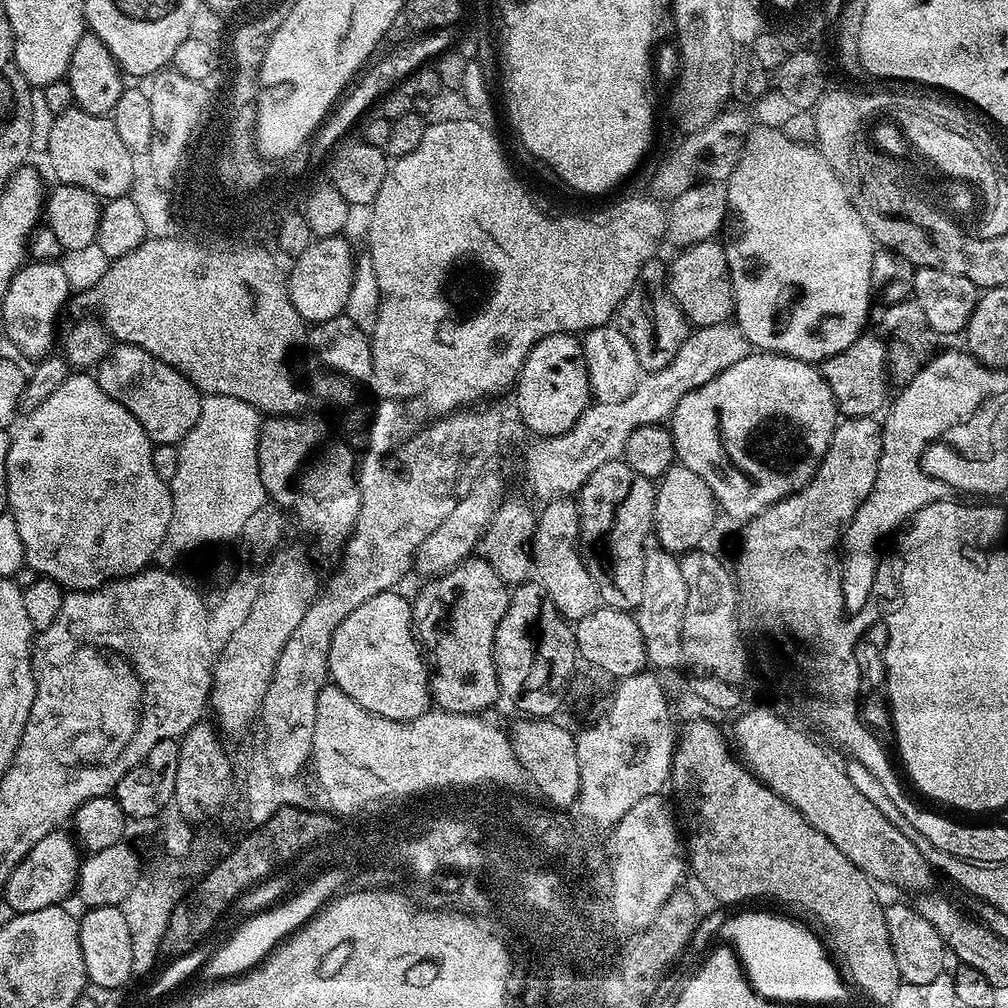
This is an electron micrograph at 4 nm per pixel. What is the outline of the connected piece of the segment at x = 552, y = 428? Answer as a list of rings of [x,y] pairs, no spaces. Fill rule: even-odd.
[[[566,332],[542,338],[542,342],[538,342],[524,359],[514,385],[515,392],[520,420],[530,431],[536,432],[532,434],[547,438],[569,432],[594,400],[583,343]]]

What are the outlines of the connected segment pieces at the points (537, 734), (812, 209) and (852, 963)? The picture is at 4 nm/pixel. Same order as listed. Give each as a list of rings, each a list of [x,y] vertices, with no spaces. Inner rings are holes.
[[[520,718],[513,728],[510,728],[512,749],[518,758],[523,775],[532,779],[532,784],[549,800],[547,802],[553,809],[567,809],[568,788],[572,788],[581,779],[578,770],[578,750],[576,737],[567,732],[552,718]]]
[[[756,126],[743,137],[741,156],[738,158],[732,176],[726,181],[730,228],[732,224],[732,237],[726,240],[726,251],[732,289],[736,299],[734,323],[736,327],[742,330],[742,334],[746,334],[746,338],[752,343],[753,349],[762,352],[777,352],[795,360],[823,362],[829,360],[834,354],[842,354],[842,350],[846,350],[846,346],[854,343],[869,327],[868,311],[872,308],[872,296],[874,300],[872,263],[878,248],[868,229],[868,220],[864,213],[857,210],[849,189],[847,192],[840,180],[843,179],[829,166],[826,158],[822,158],[822,154],[816,151],[815,147],[799,144],[790,138],[786,138],[784,131],[779,128]]]
[[[712,718],[689,719],[685,723],[685,728],[679,729],[676,748],[672,752],[672,786],[678,790],[678,799],[683,801],[682,828],[686,833],[686,860],[690,865],[691,875],[693,872],[697,882],[720,904],[740,904],[743,900],[760,900],[765,896],[768,900],[777,900],[780,904],[793,904],[794,907],[809,912],[814,919],[820,920],[821,926],[828,931],[828,936],[832,939],[837,954],[844,959],[844,964],[848,967],[853,982],[861,988],[863,995],[875,998],[875,1000],[889,1000],[894,997],[902,981],[898,974],[898,962],[894,962],[894,946],[890,946],[890,934],[886,934],[885,905],[880,904],[879,898],[876,897],[876,892],[872,889],[875,888],[873,881],[868,879],[861,868],[854,866],[854,862],[850,862],[850,858],[846,858],[846,854],[842,854],[842,850],[838,850],[838,846],[834,846],[834,842],[830,842],[830,838],[826,838],[826,834],[814,830],[814,826],[810,826],[810,822],[806,822],[806,818],[802,818],[802,814],[797,808],[790,806],[790,802],[786,802],[781,796],[774,794],[774,790],[770,790],[761,780],[757,780],[752,775],[743,759],[734,755],[725,729],[723,732],[715,722],[716,720]]]

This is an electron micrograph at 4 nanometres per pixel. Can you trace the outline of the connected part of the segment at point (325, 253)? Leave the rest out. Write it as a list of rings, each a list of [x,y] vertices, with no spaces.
[[[343,235],[322,236],[313,239],[305,252],[295,257],[296,264],[287,273],[290,302],[294,302],[294,310],[309,325],[321,324],[344,312],[346,302],[350,298],[350,286],[354,278],[356,260],[352,256],[352,248],[344,241]]]

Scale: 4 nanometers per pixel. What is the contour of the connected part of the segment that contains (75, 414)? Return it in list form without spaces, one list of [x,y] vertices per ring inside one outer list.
[[[69,374],[61,385],[45,401],[42,401],[36,408],[31,409],[27,413],[28,417],[24,421],[19,421],[20,429],[17,430],[16,436],[11,437],[8,446],[8,457],[6,458],[6,490],[8,491],[8,507],[7,511],[12,516],[17,524],[18,535],[21,538],[22,546],[24,547],[24,563],[28,568],[32,567],[37,577],[45,576],[54,582],[58,582],[60,587],[73,592],[89,592],[95,588],[101,588],[103,584],[108,584],[112,580],[122,580],[125,576],[134,576],[138,572],[145,571],[155,561],[156,552],[162,546],[162,542],[168,537],[170,530],[170,514],[172,513],[172,489],[169,481],[160,477],[160,472],[156,469],[156,460],[152,457],[154,445],[150,437],[146,434],[146,430],[142,430],[142,426],[138,422],[138,418],[134,418],[134,414],[130,414],[130,410],[126,410],[126,406],[122,406],[114,398],[110,398],[110,394],[106,394],[106,390],[102,390],[102,386],[96,381],[95,375],[92,374]]]

